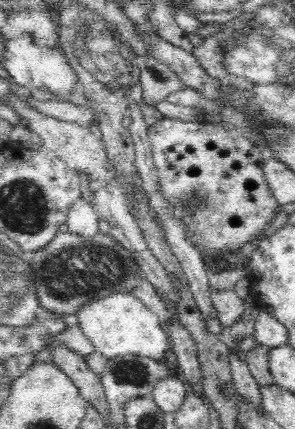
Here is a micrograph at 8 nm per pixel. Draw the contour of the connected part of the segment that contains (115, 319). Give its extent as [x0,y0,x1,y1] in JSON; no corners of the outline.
[76,294,171,363]

